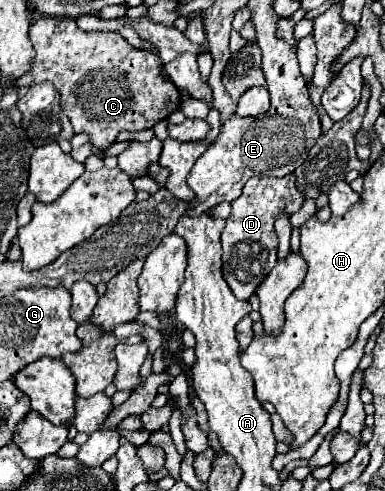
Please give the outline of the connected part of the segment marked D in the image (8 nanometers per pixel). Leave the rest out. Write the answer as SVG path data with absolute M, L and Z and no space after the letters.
M294 174L284 178L254 176L246 182L242 196L232 200L232 212L222 232L224 248L224 278L238 300L248 300L256 286L266 278L268 270L278 262L278 236L274 232L274 220L280 212L294 214L304 202L304 194L294 184Z

